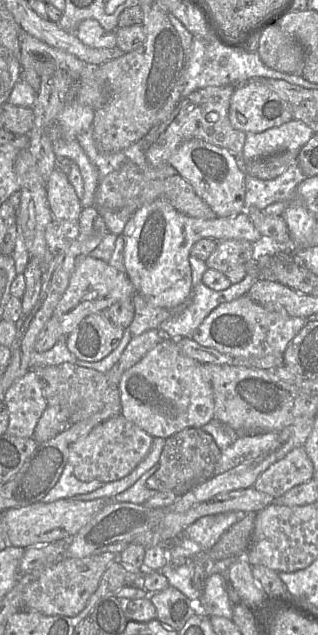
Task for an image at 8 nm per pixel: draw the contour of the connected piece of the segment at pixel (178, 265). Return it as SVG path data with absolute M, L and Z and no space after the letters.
M157 199L136 210L126 223L124 237L124 266L136 293L156 307L175 307L192 290L189 256L192 246L202 238L217 241L236 239L254 243L261 239L246 210L230 217L201 219L177 211L169 202Z

